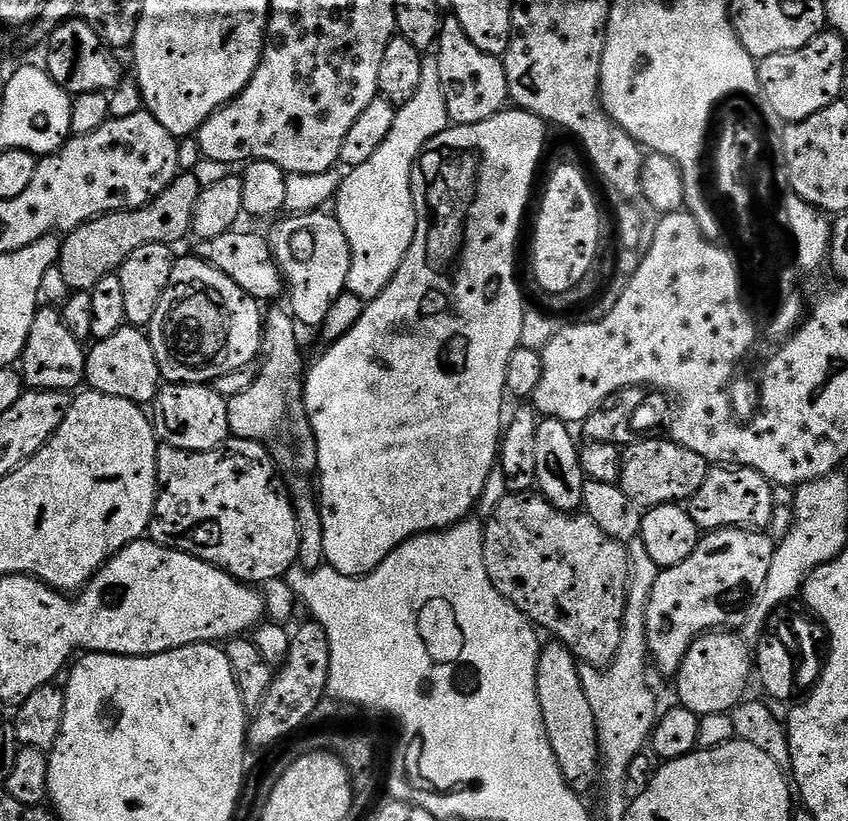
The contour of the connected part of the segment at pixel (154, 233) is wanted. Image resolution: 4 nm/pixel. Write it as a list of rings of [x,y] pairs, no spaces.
[[[195,174],[177,175],[176,181],[158,198],[154,198],[146,206],[130,208],[123,212],[108,212],[105,216],[96,216],[84,224],[79,224],[73,232],[63,237],[60,245],[58,266],[62,270],[62,278],[66,278],[69,289],[91,290],[102,278],[119,273],[120,267],[138,250],[147,244],[176,243],[191,233],[194,206],[198,202],[201,186]]]

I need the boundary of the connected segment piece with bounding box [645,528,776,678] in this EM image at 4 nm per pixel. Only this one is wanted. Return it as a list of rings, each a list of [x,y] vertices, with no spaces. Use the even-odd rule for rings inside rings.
[[[718,528],[701,535],[698,546],[686,562],[660,570],[650,591],[649,604],[645,608],[645,636],[651,663],[668,678],[675,677],[686,650],[705,632],[740,630],[744,627],[752,602],[763,590],[763,583],[770,571],[771,558],[776,544],[764,530],[750,528]]]

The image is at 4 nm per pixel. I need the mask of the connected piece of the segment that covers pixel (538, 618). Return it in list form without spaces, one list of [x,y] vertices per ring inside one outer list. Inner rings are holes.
[[[517,492],[515,494],[504,494],[504,497],[496,504],[496,509],[489,514],[484,524],[484,561],[486,562],[486,574],[490,574],[490,582],[511,604],[524,616],[532,621],[537,629],[549,632],[549,637],[555,638],[559,643],[566,645],[577,661],[592,664],[596,668],[606,668],[618,653],[618,646],[622,641],[622,628],[624,611],[627,608],[627,558],[628,549],[620,544],[610,534],[602,534],[598,526],[588,516],[573,514],[571,512],[560,512],[548,500],[540,494],[529,494]]]

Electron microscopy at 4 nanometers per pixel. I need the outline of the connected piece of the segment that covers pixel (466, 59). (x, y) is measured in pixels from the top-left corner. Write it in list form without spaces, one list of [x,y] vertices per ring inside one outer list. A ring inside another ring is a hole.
[[[458,26],[451,27],[441,27],[438,41],[442,94],[446,98],[448,118],[453,125],[477,124],[505,111],[509,103],[504,61],[499,56],[491,56],[478,50],[478,46],[470,42],[466,30]]]

